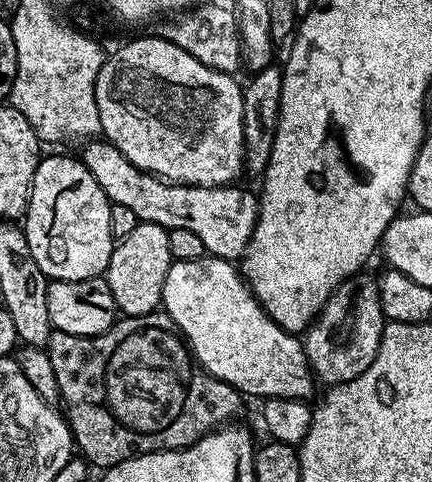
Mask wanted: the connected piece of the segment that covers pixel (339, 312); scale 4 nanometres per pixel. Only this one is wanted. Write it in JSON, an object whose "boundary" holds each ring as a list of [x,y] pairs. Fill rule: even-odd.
{"boundary":[[[356,276],[351,280],[345,280],[325,302],[320,313],[316,315],[315,322],[308,327],[302,338],[304,351],[313,375],[321,383],[328,386],[336,386],[340,382],[349,382],[357,378],[362,372],[366,372],[366,368],[370,368],[370,364],[380,347],[380,337],[386,325],[380,303],[380,283],[375,277],[364,277]]]}

